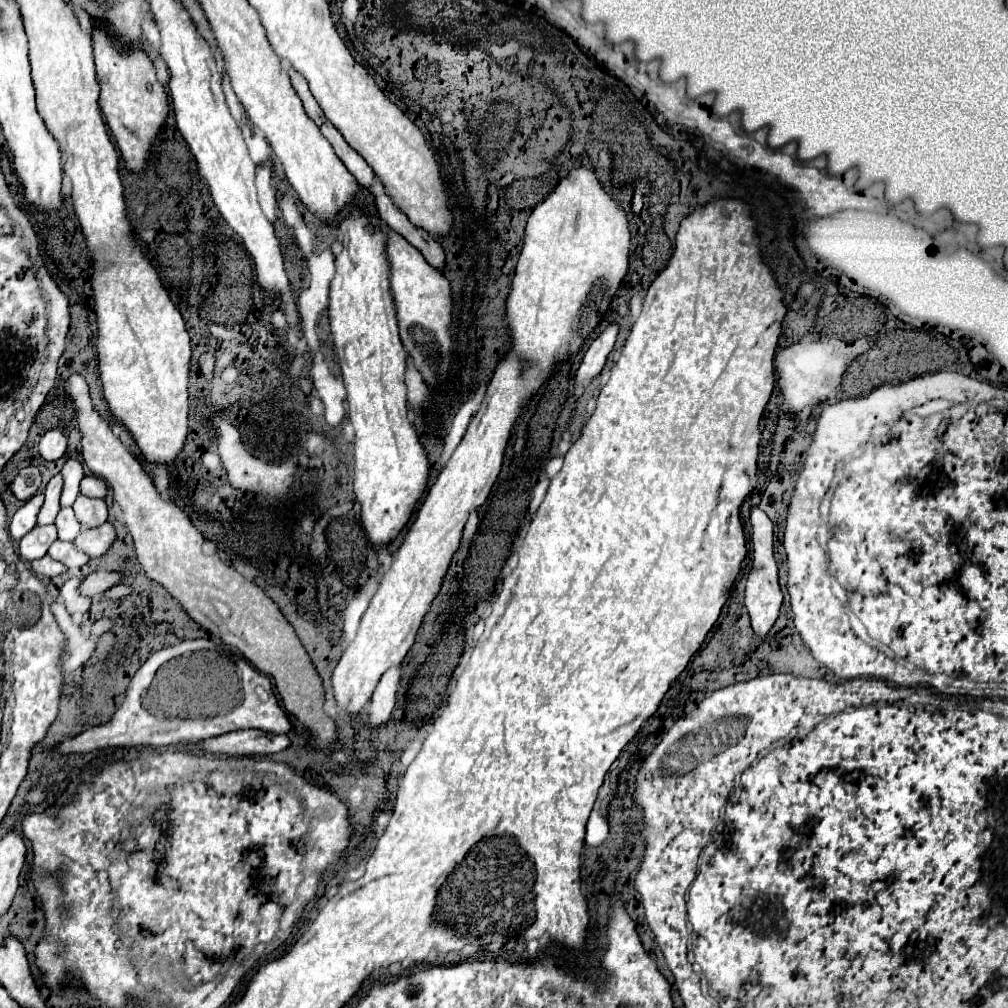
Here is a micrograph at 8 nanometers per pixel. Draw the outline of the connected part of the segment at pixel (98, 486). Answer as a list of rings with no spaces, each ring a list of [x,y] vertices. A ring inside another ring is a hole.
[[[84,476],[80,482],[80,494],[90,498],[104,498],[106,496],[106,482],[96,476]]]

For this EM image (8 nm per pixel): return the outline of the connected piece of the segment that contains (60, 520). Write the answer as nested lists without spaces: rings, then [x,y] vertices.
[[[62,508],[56,516],[56,528],[58,528],[58,538],[60,540],[74,540],[80,532],[80,522],[74,518],[72,508]]]

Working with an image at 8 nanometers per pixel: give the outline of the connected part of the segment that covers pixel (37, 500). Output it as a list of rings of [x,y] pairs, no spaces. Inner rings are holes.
[[[40,492],[36,496],[32,496],[28,502],[24,502],[24,506],[20,506],[16,510],[16,514],[14,514],[14,518],[12,518],[10,526],[8,526],[14,540],[20,540],[24,534],[28,534],[36,526],[36,514],[38,514],[42,502],[44,502],[44,494]]]

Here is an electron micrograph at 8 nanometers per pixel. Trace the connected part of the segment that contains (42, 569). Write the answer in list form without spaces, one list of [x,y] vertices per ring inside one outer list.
[[[44,556],[44,558],[32,562],[32,570],[40,578],[54,578],[54,576],[62,574],[66,570],[66,566],[60,564],[60,562],[56,562],[56,560],[52,560],[50,556]]]

